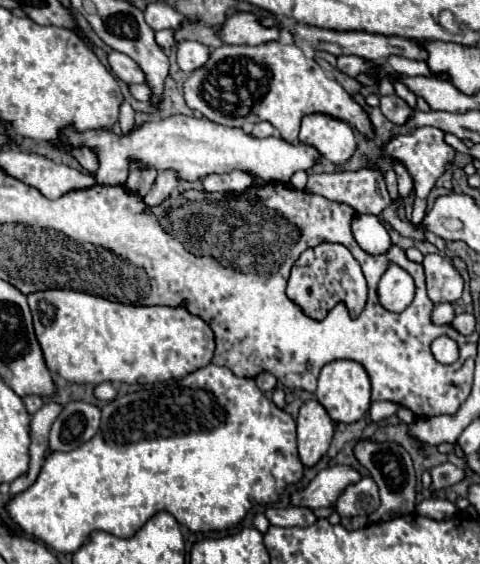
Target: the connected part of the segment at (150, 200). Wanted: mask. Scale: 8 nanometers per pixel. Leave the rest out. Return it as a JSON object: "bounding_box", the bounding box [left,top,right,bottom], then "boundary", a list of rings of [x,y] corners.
{"bounding_box":[143,171,179,207],"boundary":[[[159,171],[157,179],[155,179],[155,185],[153,185],[151,191],[143,197],[143,203],[145,203],[147,207],[161,205],[161,201],[167,199],[167,197],[173,193],[173,189],[177,187],[177,181],[179,181],[179,179],[175,177],[173,171]]]}

